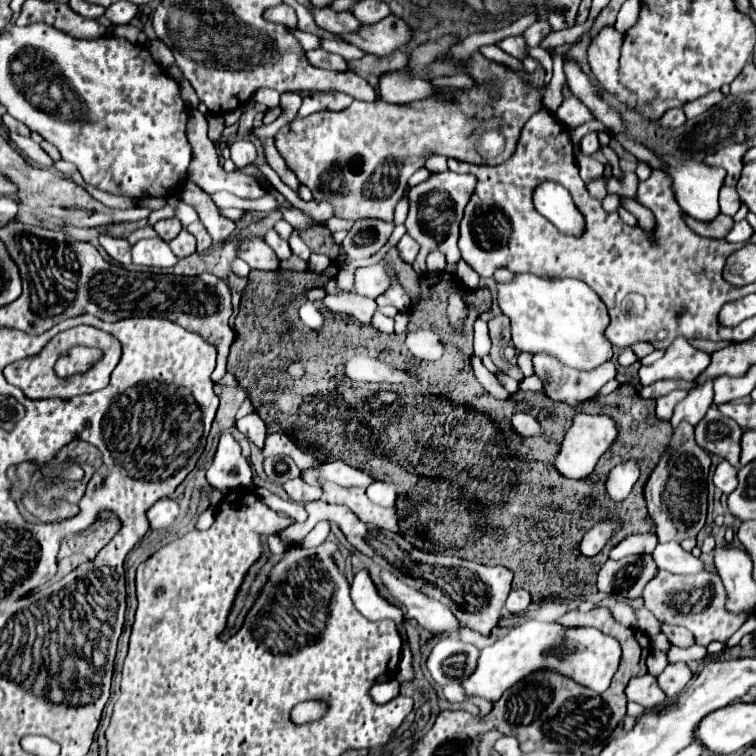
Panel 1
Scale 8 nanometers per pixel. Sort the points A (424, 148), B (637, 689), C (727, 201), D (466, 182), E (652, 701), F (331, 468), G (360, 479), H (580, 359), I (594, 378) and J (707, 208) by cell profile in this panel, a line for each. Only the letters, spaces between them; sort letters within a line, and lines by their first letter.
A
B E
C
D
F G
H
I
J

